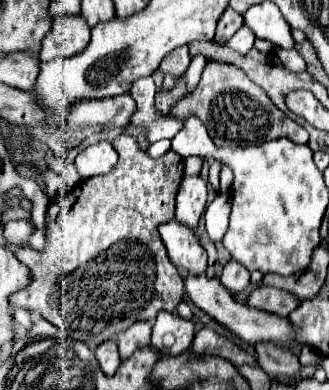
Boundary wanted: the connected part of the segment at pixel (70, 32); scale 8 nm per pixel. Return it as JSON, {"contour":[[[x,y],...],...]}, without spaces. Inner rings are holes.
{"contour":[[[56,16],[52,30],[42,40],[40,60],[54,60],[58,56],[70,58],[80,54],[90,42],[90,26],[82,16]]]}

